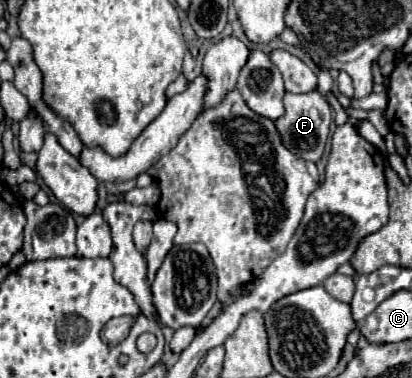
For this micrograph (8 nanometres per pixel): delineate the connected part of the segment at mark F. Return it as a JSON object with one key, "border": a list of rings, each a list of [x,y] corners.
{"border":[[[315,89],[309,93],[285,93],[283,97],[285,105],[285,115],[275,121],[277,131],[281,133],[283,145],[297,157],[303,157],[305,161],[317,163],[323,155],[327,137],[329,137],[329,127],[331,127],[331,107],[325,101],[325,97]]]}

